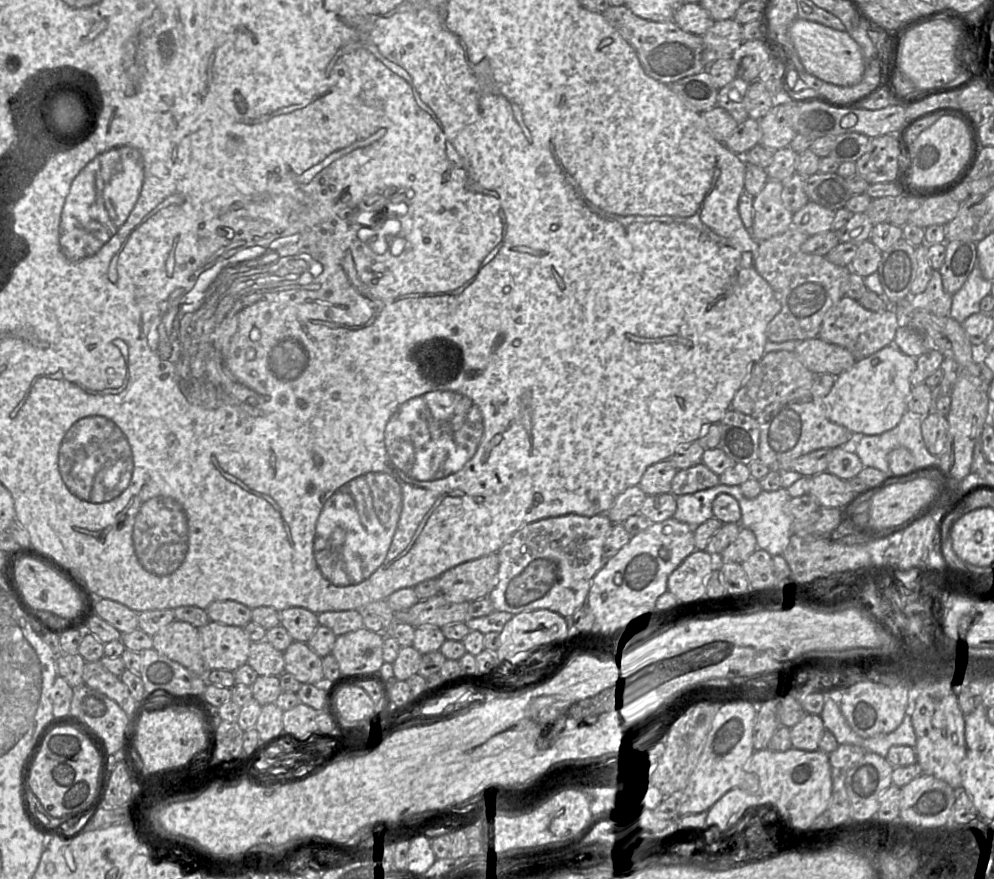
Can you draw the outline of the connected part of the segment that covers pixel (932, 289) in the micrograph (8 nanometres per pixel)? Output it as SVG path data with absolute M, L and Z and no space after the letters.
M934 270L926 289L910 296L913 308L926 310L936 316L948 317L951 310L952 295L945 292L939 270Z

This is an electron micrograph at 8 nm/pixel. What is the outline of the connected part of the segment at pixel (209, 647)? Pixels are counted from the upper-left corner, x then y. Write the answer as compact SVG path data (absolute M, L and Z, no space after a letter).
M209 621L198 630L200 652L208 670L235 672L247 663L252 642L243 627Z

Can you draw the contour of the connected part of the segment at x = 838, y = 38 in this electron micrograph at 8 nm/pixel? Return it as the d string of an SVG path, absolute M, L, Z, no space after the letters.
M797 18L791 25L791 43L809 74L831 84L852 86L864 75L865 64L858 43L846 32L828 26Z

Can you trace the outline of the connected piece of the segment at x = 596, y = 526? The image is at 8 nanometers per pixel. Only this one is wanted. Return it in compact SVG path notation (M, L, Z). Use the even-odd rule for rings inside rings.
M566 514L523 526L497 552L497 584L488 595L494 610L515 615L547 609L563 617L572 616L587 603L592 578L606 562L603 545L611 528L606 514Z

